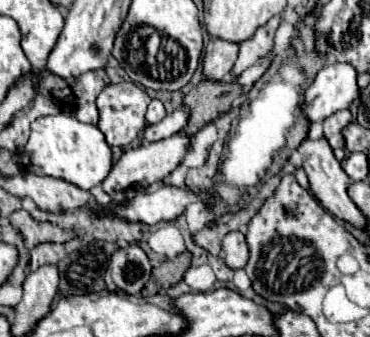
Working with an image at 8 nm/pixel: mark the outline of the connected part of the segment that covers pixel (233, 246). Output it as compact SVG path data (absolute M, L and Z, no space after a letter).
M241 231L227 233L223 239L223 261L231 269L243 269L249 259L249 249L245 243L245 235Z

